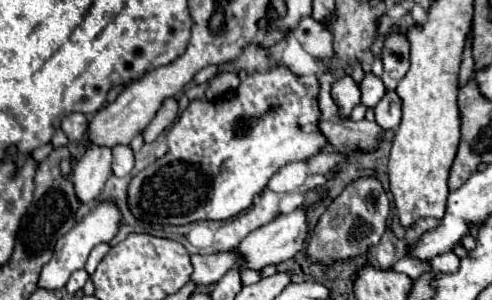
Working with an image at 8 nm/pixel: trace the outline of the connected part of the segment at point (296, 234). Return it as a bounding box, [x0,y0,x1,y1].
[236,208,308,270]

